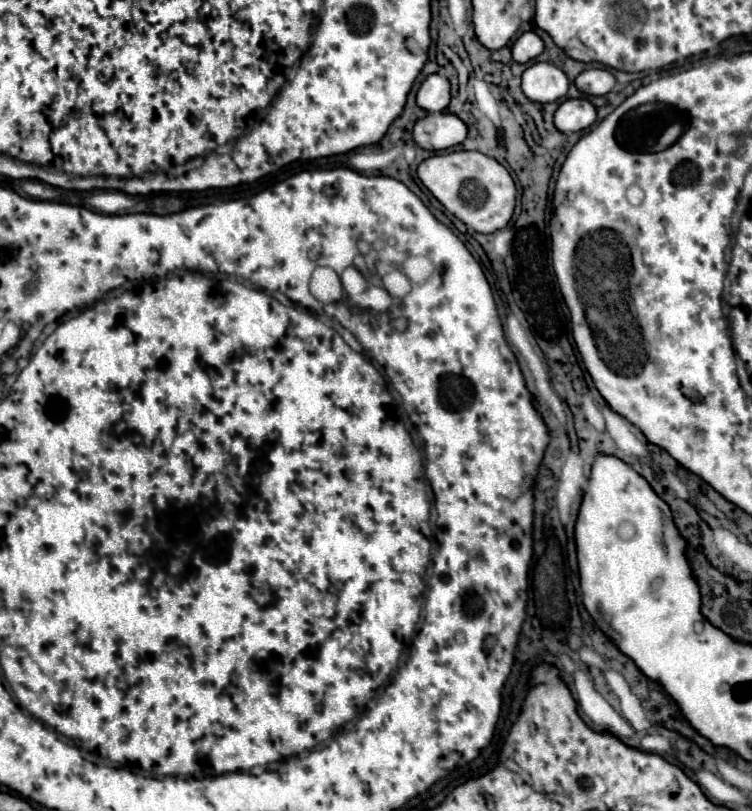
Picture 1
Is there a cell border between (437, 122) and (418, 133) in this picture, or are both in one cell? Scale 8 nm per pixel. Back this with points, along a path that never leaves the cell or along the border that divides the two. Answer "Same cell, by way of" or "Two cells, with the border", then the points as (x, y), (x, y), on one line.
Same cell, by way of (418, 132)

